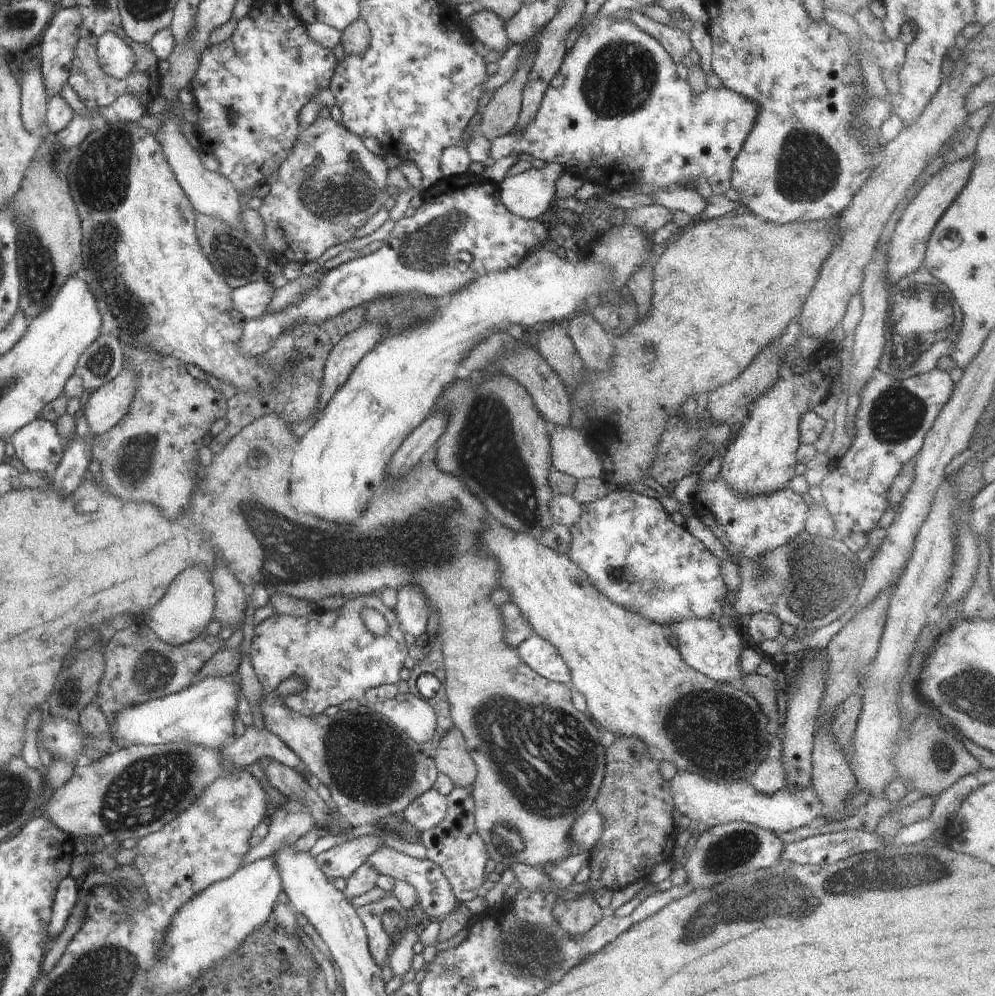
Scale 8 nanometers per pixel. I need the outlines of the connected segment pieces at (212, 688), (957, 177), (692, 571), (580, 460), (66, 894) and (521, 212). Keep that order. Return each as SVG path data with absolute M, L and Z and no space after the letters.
M204 678L187 686L184 690L162 698L122 709L111 727L113 744L108 753L124 747L136 745L164 745L174 742L190 742L198 746L218 748L222 742L234 733L234 716L238 704L238 686L230 679Z
M974 154L968 156L968 158L962 158L958 162L952 162L952 164L946 163L942 170L939 170L926 182L926 186L918 192L914 200L906 207L898 226L894 230L892 248L890 248L892 250L890 280L894 280L894 283L924 264L926 245L930 240L930 235L946 209L955 201L964 185L970 180L972 168L974 168Z
M614 489L604 498L580 503L580 508L580 520L570 528L572 542L567 556L588 576L588 581L600 594L628 610L636 610L650 622L666 627L688 618L718 621L722 616L728 592L719 571L722 560L683 525L676 525L659 499L635 491Z
M556 426L549 435L552 468L576 479L603 476L602 461L588 446L582 430Z
M70 876L64 878L56 888L51 916L51 932L54 940L66 926L70 912L78 900L78 890L76 879Z
M547 163L541 170L532 167L515 176L506 175L499 183L500 202L516 216L539 220L550 206L556 180L564 171L562 164Z

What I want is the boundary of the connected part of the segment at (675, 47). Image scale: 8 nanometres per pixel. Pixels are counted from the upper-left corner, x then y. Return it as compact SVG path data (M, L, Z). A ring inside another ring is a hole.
M630 11L628 19L640 30L655 38L668 51L674 62L681 61L693 48L689 33L681 29L658 23L638 11Z

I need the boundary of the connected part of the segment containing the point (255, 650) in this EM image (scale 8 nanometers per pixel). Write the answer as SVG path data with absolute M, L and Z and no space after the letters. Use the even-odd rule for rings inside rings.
M360 595L351 597L346 603L333 611L311 612L306 616L290 616L275 614L257 624L253 630L252 642L250 642L250 660L252 668L262 684L264 696L275 694L276 686L284 680L300 677L308 682L302 692L288 695L282 698L284 706L290 710L304 714L304 716L316 716L330 706L338 706L348 700L356 700L361 705L365 702L367 690L382 686L382 684L395 684L400 680L400 670L404 667L404 658L408 655L408 645L404 639L403 631L396 618L396 610L390 610L380 600L379 596ZM364 608L374 608L383 614L388 622L386 634L378 637L371 633L361 616Z

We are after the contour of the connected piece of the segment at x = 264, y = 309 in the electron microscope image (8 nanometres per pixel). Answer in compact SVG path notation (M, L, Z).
M266 280L250 282L232 289L232 302L244 319L256 319L268 312L268 304L274 298L275 288Z

